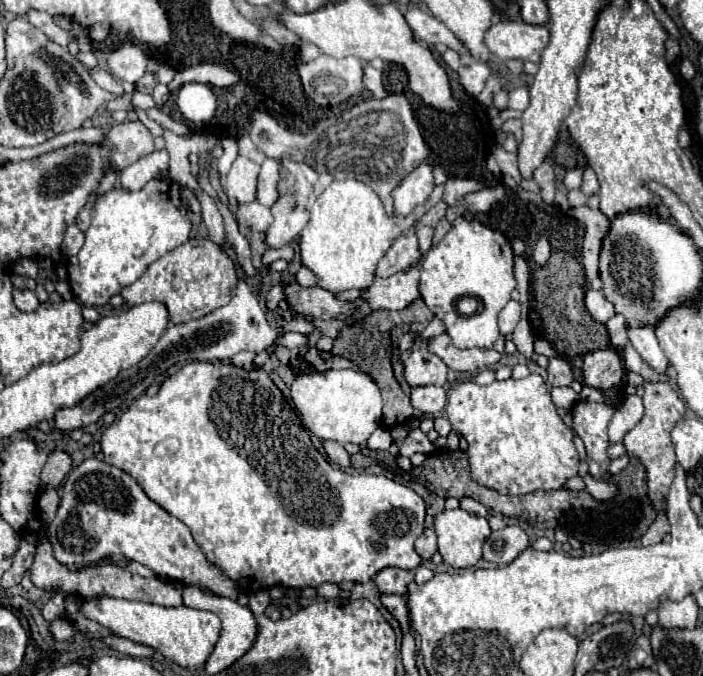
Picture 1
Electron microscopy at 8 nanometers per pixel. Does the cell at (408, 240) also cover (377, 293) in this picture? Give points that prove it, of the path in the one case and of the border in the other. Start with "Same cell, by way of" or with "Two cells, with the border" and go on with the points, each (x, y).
Two cells, with the border (376, 276), (380, 278), (391, 277), (391, 275), (404, 271), (419, 262)

